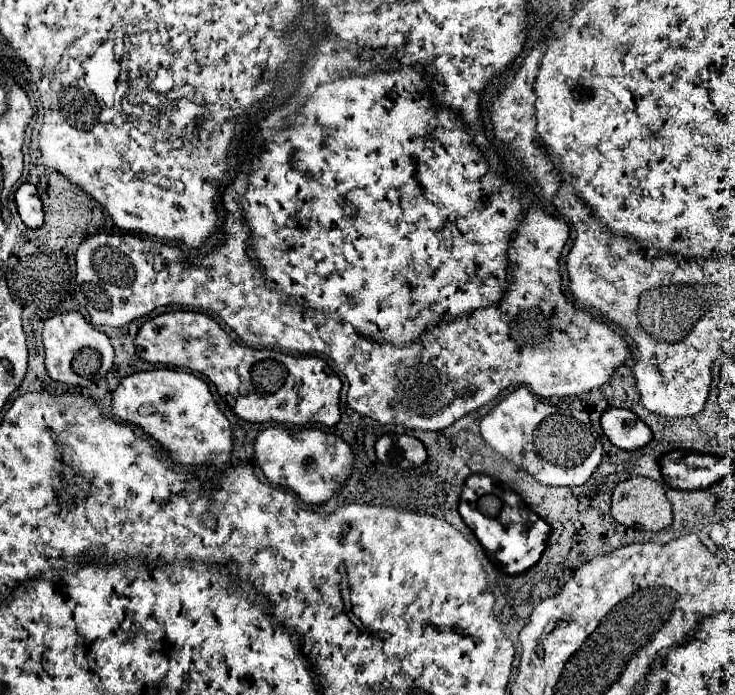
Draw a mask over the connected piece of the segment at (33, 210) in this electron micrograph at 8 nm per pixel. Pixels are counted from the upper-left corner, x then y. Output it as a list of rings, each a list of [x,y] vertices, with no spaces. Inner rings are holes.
[[[22,184],[18,188],[16,208],[18,208],[22,222],[28,228],[40,228],[44,224],[44,210],[42,210],[42,202],[34,184]]]

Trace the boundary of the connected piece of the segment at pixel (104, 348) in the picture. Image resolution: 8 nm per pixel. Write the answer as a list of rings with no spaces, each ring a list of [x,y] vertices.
[[[78,312],[52,316],[44,322],[44,352],[46,352],[46,370],[50,378],[70,386],[88,386],[104,378],[114,362],[110,338],[92,324],[88,324],[84,316]]]

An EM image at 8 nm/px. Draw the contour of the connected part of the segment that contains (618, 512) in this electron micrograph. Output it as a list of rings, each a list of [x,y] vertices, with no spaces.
[[[630,478],[614,488],[612,518],[626,528],[662,530],[672,524],[672,506],[662,484],[650,478]]]

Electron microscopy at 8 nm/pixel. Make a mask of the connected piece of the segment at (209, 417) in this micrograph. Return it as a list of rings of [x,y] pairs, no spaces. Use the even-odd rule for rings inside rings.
[[[158,368],[148,372],[136,372],[126,376],[116,392],[112,394],[112,412],[116,418],[126,422],[136,422],[144,432],[148,432],[154,440],[158,440],[170,454],[172,460],[182,464],[214,464],[224,468],[230,450],[232,450],[232,430],[228,418],[218,410],[214,396],[208,390],[208,384],[194,374],[174,372],[170,368]]]

